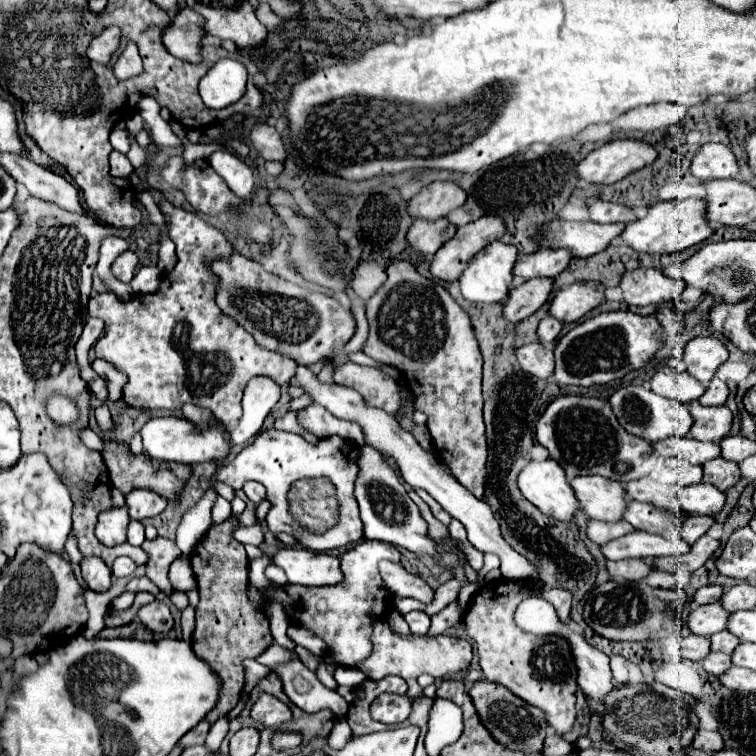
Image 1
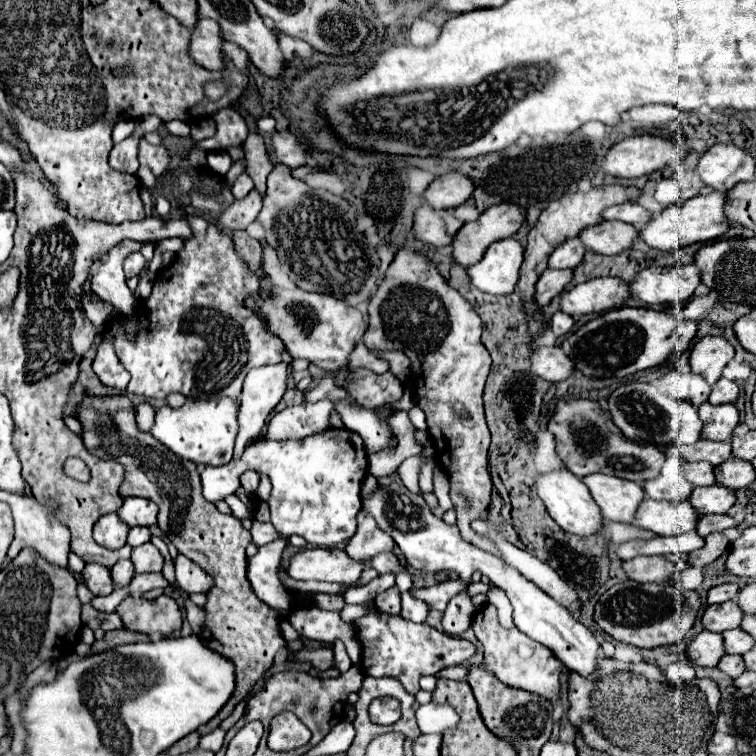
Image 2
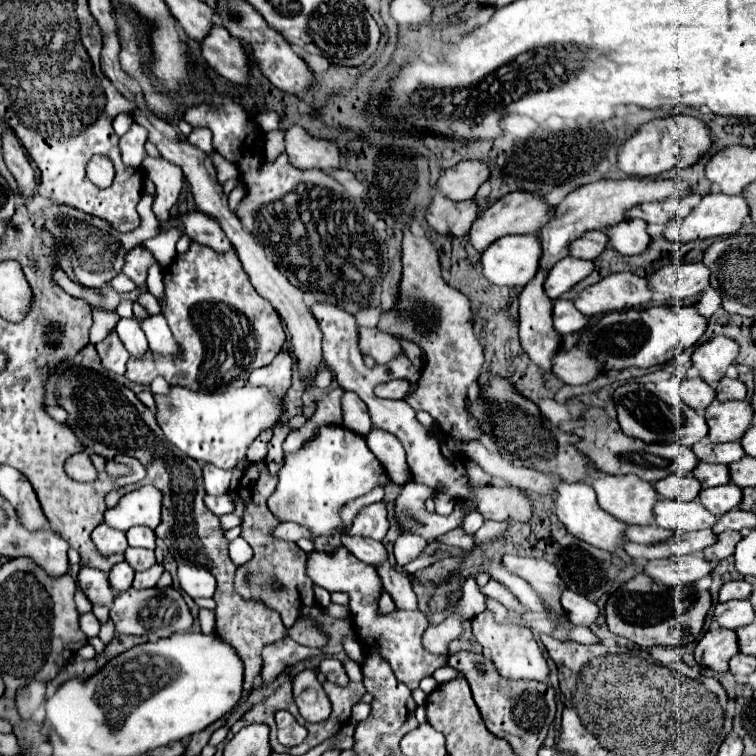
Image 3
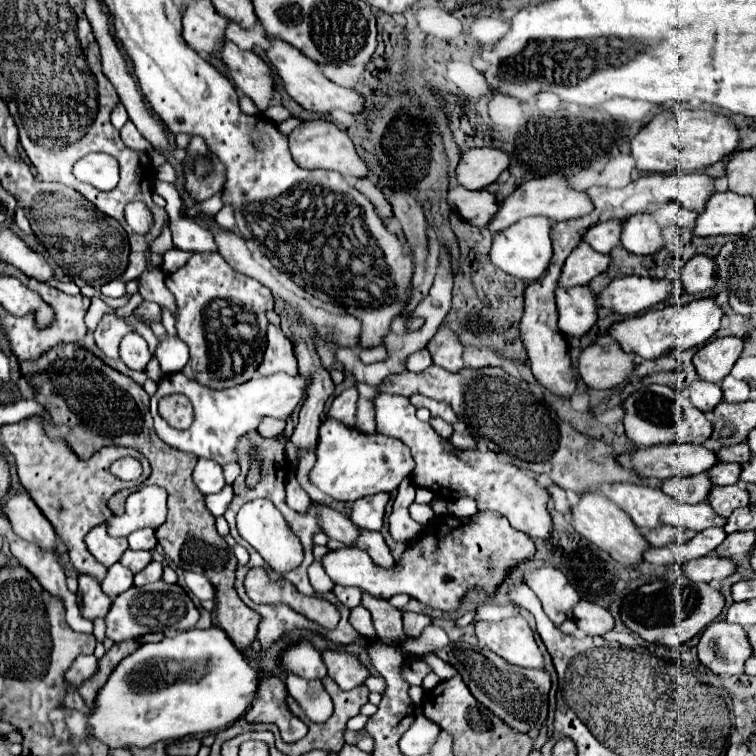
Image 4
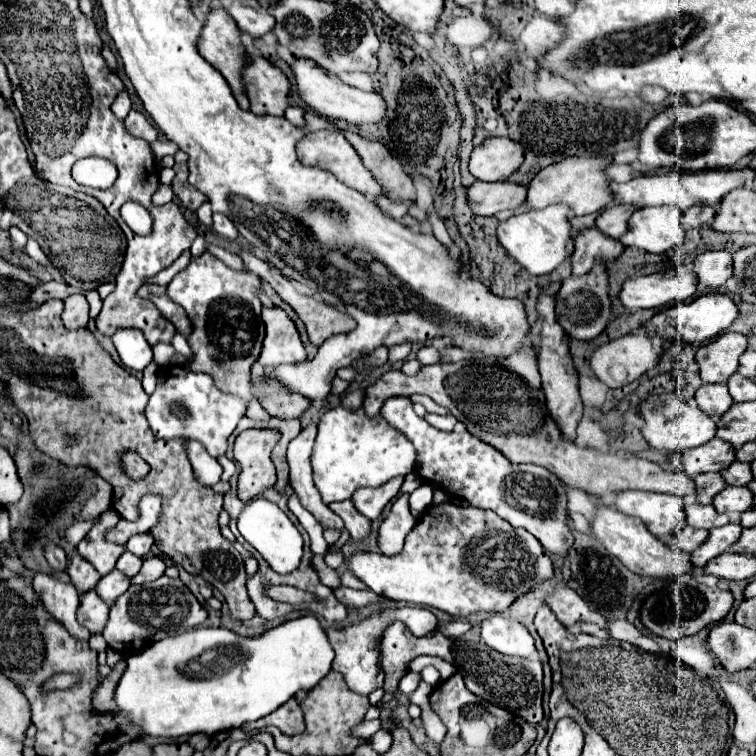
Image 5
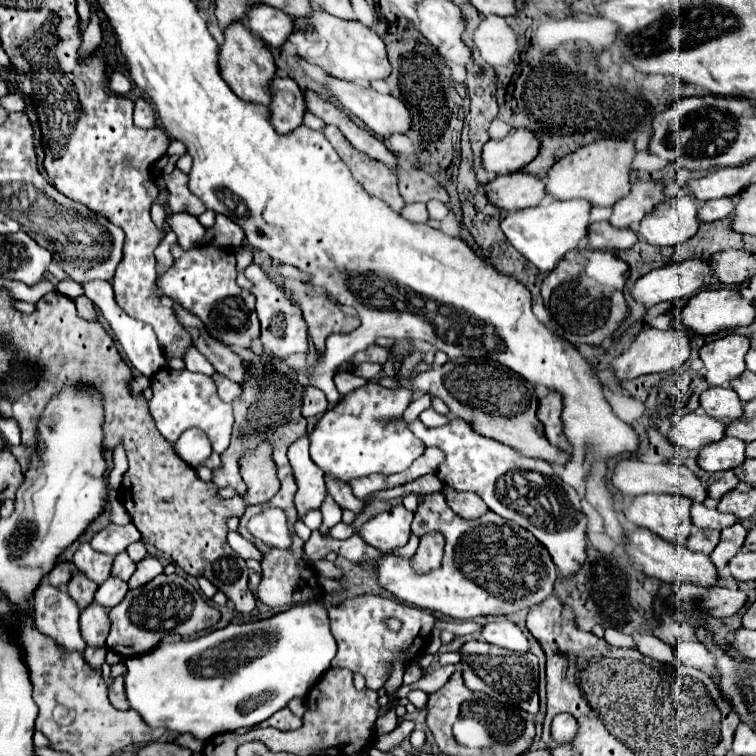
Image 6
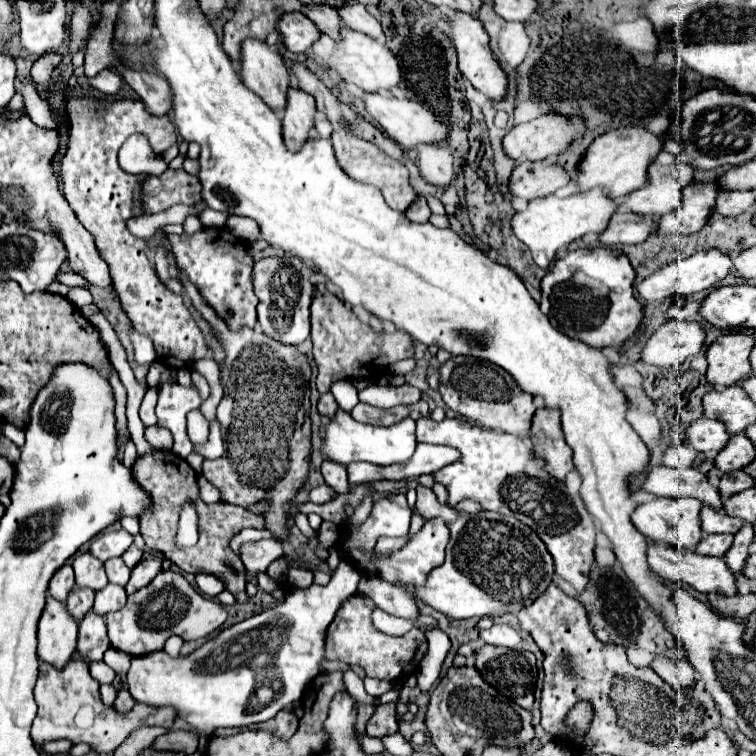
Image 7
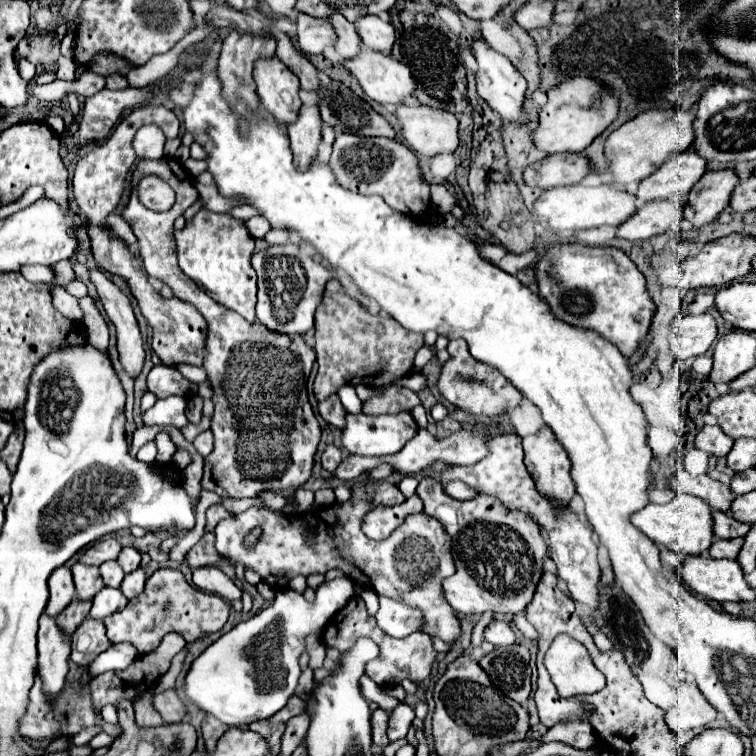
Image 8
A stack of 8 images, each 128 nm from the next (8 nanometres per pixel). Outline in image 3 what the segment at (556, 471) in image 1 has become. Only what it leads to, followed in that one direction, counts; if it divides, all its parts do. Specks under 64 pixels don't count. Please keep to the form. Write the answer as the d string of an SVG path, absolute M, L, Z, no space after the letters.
M560 480L556 484L556 494L554 494L554 512L556 516L560 518L560 522L566 526L566 530L596 546L596 548L602 548L602 550L608 550L608 552L614 552L618 548L618 542L622 542L622 534L624 534L624 522L612 518L608 512L604 512L598 502L596 502L596 492L590 484L586 482L566 482L566 480Z

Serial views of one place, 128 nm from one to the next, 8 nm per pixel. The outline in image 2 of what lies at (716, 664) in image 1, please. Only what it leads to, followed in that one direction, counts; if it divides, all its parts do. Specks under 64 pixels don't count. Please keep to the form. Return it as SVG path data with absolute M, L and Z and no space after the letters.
M726 654L726 656L720 658L718 670L722 670L724 674L728 674L730 678L738 678L746 668L744 668L742 656L728 656L728 654Z

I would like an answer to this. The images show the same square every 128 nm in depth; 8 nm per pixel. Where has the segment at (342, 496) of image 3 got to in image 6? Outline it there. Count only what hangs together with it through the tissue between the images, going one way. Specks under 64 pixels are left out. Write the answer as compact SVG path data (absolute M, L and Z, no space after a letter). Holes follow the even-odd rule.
M368 382L346 394L334 408L324 412L310 432L310 458L326 474L344 484L370 474L390 476L406 470L424 452L424 444L408 430L402 412L408 408L412 392L408 388L384 388ZM326 496L326 500L320 506L320 512L323 517L322 528L320 528L322 534L326 534L330 526L334 526L342 520L342 509L332 500L332 496Z

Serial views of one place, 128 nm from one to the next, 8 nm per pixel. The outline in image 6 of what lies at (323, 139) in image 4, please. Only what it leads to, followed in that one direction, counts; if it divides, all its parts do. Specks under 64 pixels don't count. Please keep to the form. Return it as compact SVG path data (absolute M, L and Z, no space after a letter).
M324 126L322 132L328 138L328 142L334 146L338 156L346 162L352 176L364 186L364 190L368 194L384 200L396 212L400 212L404 206L404 200L398 192L396 174L392 170L388 170L382 162L370 160L368 156L358 152L352 144L348 144L344 134L336 126Z

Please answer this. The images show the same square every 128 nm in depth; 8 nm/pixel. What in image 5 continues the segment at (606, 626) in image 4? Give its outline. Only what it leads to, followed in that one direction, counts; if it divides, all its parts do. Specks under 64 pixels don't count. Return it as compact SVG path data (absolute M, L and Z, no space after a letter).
M610 620L606 630L608 630L610 638L624 640L624 642L630 642L630 644L634 644L636 638L640 638L640 632L626 620Z

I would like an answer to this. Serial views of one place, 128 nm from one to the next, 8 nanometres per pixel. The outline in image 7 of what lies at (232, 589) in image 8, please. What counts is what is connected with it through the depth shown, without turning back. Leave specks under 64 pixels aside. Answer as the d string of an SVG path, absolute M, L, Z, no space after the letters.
M196 574L196 584L210 598L216 598L224 590L224 582L212 574Z

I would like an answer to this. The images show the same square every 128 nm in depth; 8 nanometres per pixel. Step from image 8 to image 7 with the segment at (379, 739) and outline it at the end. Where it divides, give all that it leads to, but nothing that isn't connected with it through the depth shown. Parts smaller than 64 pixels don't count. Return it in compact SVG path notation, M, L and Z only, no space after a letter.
M390 702L386 706L378 706L376 714L366 726L366 734L374 738L382 738L386 734L398 732L398 720L396 720L396 702Z

